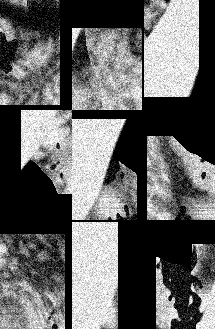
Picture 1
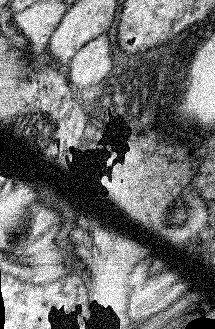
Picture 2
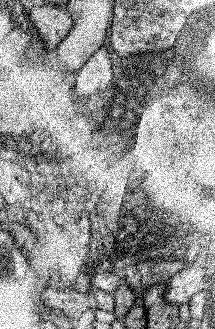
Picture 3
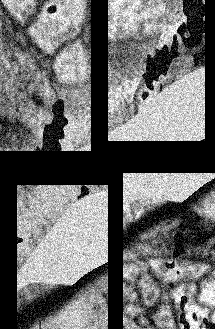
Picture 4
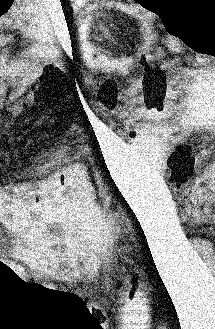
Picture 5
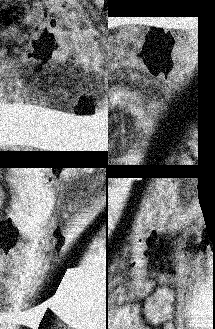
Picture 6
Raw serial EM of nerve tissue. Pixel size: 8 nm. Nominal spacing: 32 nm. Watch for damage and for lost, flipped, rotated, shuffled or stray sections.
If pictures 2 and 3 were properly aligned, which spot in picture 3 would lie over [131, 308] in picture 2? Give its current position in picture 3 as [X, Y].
[149, 323]

